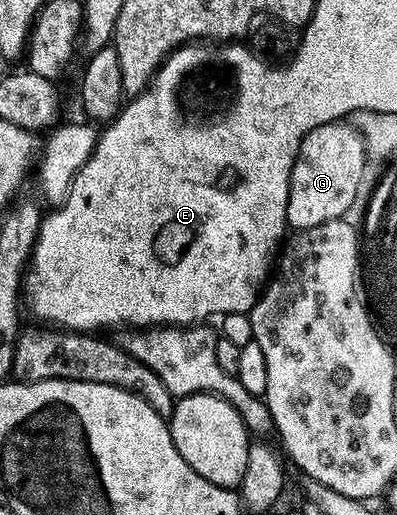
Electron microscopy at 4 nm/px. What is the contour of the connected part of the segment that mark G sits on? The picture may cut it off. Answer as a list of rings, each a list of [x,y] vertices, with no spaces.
[[[346,121],[330,122],[309,131],[303,138],[290,176],[286,204],[288,225],[296,231],[308,230],[317,224],[344,217],[356,200],[360,186],[362,189],[368,158],[367,143],[354,125]]]

